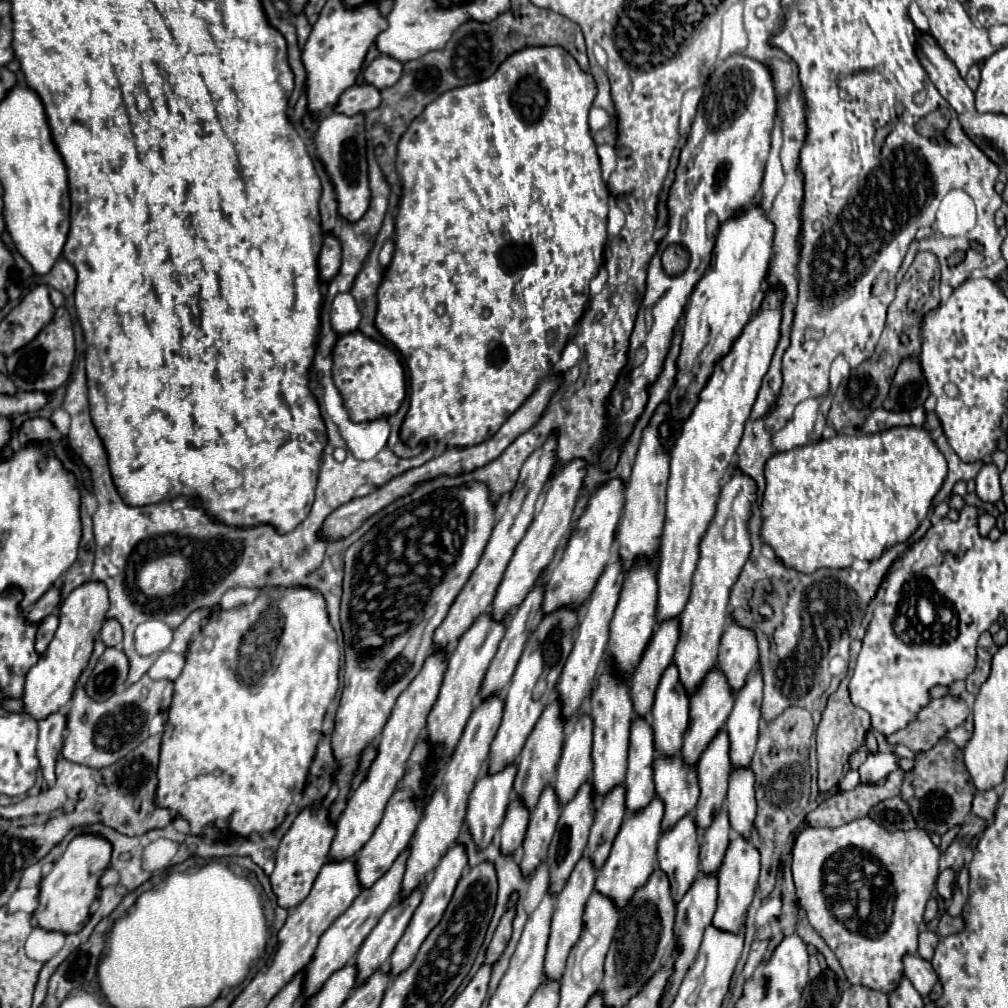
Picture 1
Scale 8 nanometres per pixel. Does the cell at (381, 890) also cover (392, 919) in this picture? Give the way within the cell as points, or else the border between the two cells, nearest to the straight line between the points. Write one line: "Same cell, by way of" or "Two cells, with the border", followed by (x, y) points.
Two cells, with the border (353, 962), (365, 938), (377, 926), (381, 916), (398, 899)

